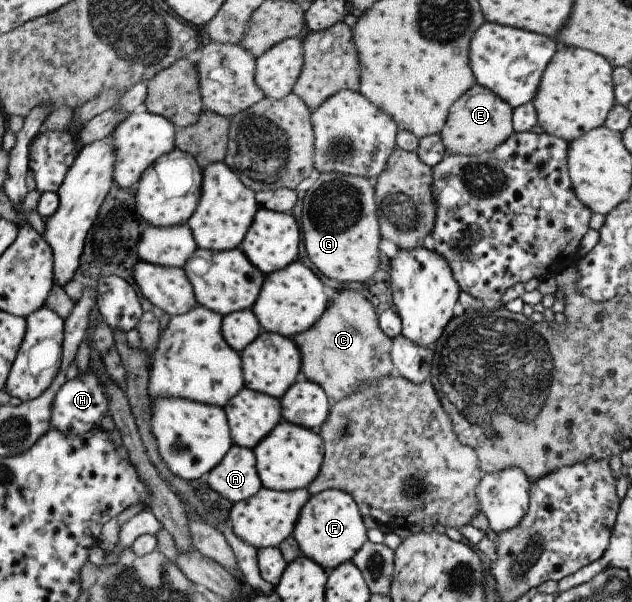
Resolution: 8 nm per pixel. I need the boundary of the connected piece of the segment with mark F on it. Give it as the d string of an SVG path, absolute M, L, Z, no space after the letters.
M326 489L319 494L310 495L300 510L291 536L301 556L312 560L324 572L330 572L342 562L353 558L367 541L366 531L363 518L349 494L337 489Z

